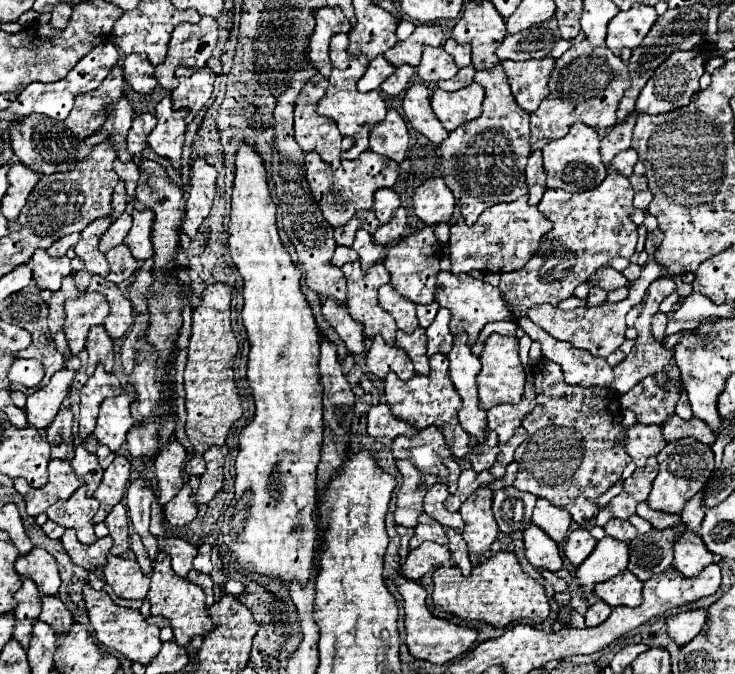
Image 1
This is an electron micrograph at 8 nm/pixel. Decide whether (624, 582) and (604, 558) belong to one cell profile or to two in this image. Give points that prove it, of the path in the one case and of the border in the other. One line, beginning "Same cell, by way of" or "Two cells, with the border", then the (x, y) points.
Two cells, with the border (594, 597), (595, 587), (599, 583), (604, 583), (609, 581), (609, 579), (615, 578), (617, 575), (619, 575), (619, 573), (622, 573), (627, 568)

